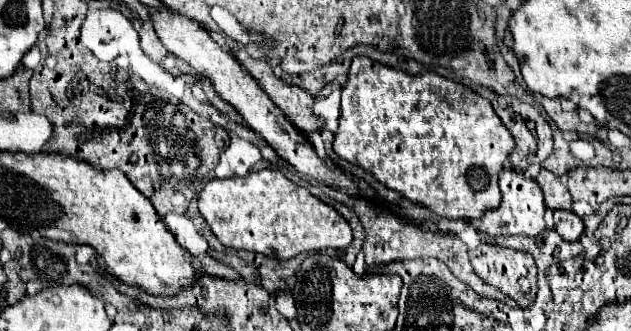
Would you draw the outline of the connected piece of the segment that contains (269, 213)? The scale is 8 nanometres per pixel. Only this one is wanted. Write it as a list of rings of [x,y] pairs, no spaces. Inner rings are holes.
[[[274,169],[254,171],[248,173],[246,177],[212,179],[210,183],[206,183],[206,187],[198,197],[198,209],[222,245],[262,253],[272,259],[292,259],[302,251],[320,251],[328,247],[346,249],[352,243],[352,229],[334,207],[322,203],[318,197],[310,195],[304,187],[292,183],[280,171]]]

